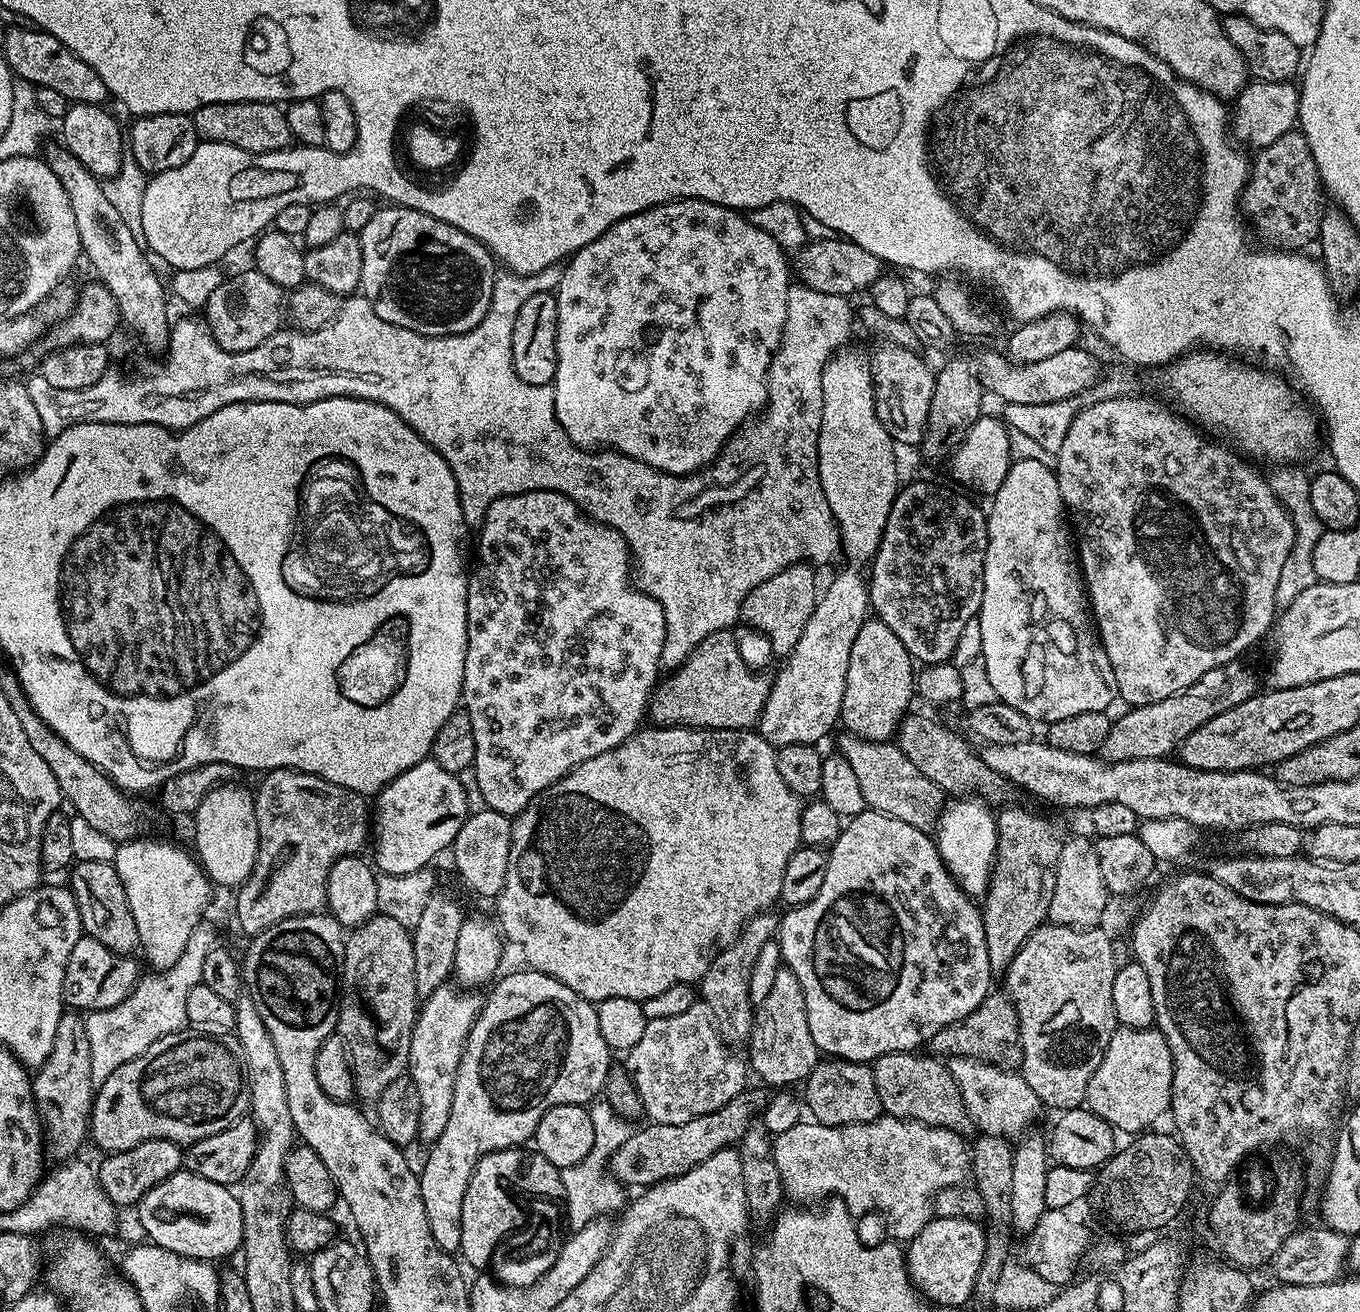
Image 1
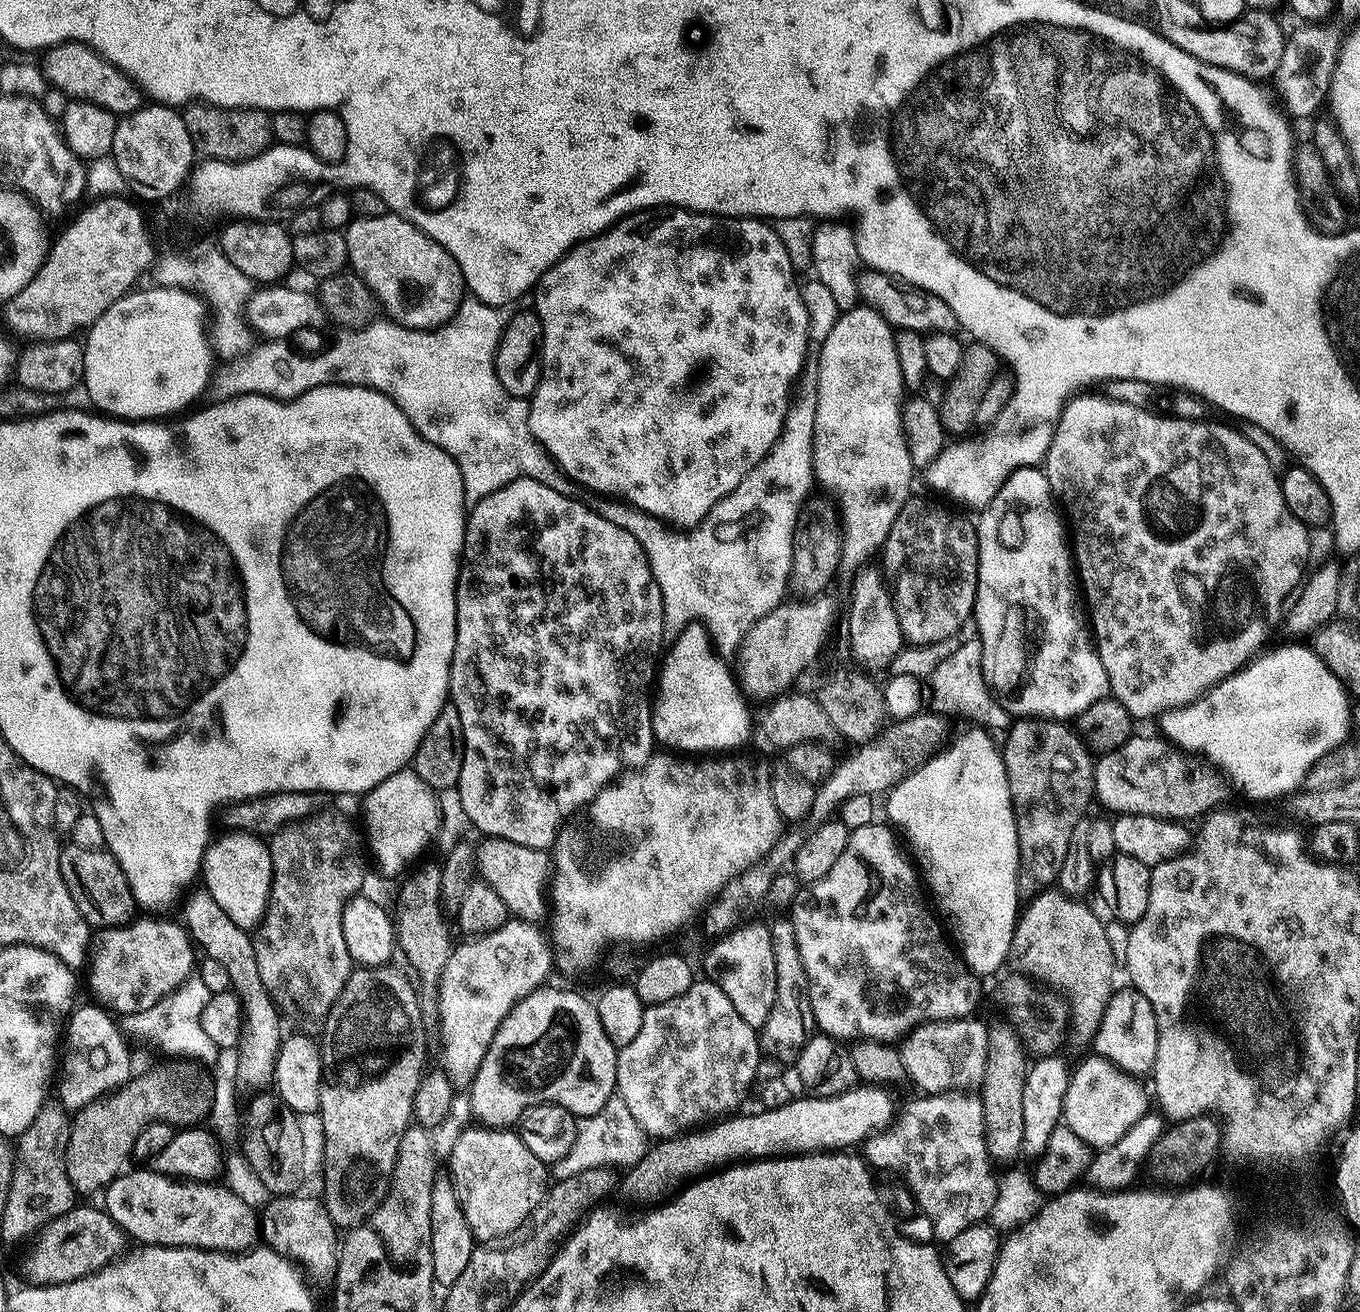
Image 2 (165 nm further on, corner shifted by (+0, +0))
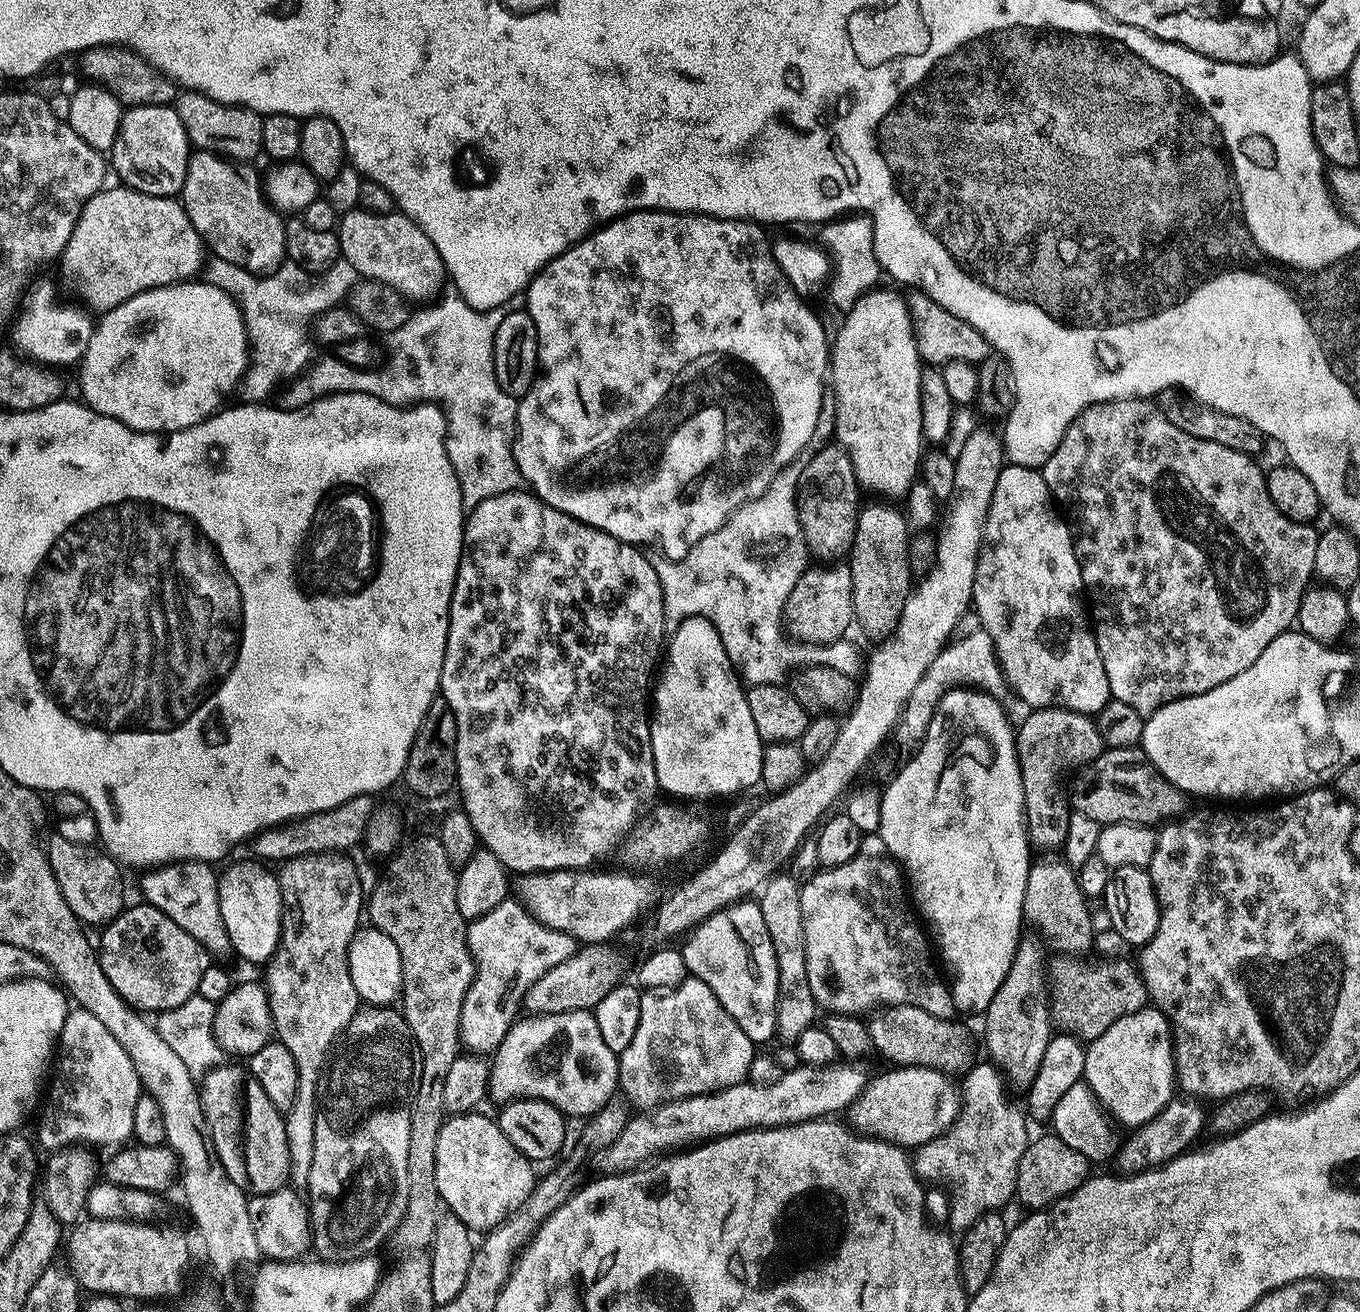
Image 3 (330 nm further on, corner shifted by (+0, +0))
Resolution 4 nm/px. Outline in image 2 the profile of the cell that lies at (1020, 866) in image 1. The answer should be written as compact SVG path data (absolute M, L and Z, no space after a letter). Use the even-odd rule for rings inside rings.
M1020 718L1007 729L1006 735L1008 737L1005 738L1004 744L1002 740L1002 755L1018 830L1018 886L1021 897L1031 898L1039 892L1049 891L1060 879L1062 862L1070 846L1070 838L1074 830L1081 827L1088 803L1093 803L1094 800L1094 756L1075 727L1062 720Z

